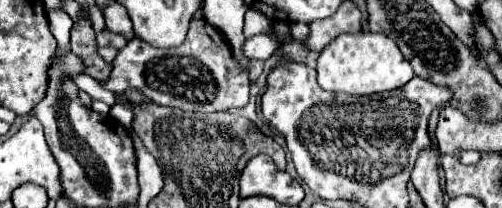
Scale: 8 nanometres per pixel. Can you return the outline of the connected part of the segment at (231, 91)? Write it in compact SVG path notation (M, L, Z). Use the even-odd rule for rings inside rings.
M201 17L191 19L185 43L173 53L157 53L155 47L149 47L137 37L127 41L113 61L113 73L109 81L103 83L103 87L113 93L125 93L129 87L135 87L157 105L199 113L245 107L249 101L249 85L249 71L245 71L233 59L229 43L221 31Z

